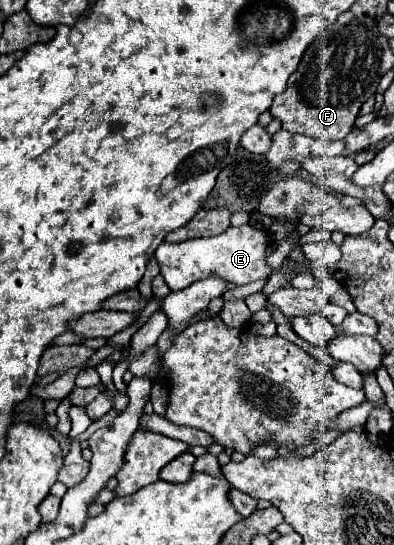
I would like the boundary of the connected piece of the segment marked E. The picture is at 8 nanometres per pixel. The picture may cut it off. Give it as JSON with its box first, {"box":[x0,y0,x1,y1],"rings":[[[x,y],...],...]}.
{"box":[156,225,270,291],"rings":[[[250,225],[228,227],[224,233],[216,237],[200,237],[182,243],[162,243],[156,249],[156,261],[160,265],[160,275],[164,277],[170,291],[182,291],[190,283],[204,279],[206,275],[224,275],[230,283],[246,285],[258,279],[266,279],[270,275],[270,267],[266,265],[266,247],[270,239],[266,231],[252,229]]]}

